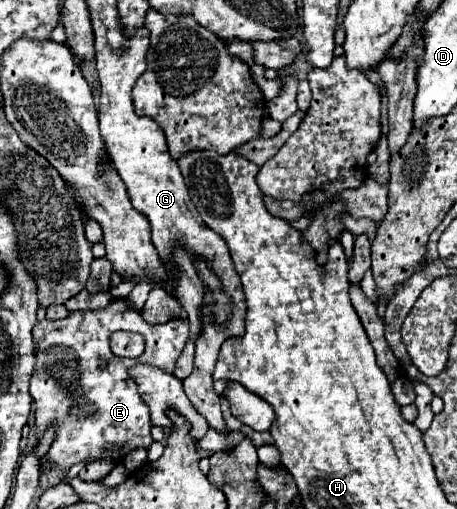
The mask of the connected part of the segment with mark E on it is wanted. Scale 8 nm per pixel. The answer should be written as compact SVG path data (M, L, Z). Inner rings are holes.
M113 298L103 310L77 310L63 320L41 320L33 328L33 338L37 342L37 364L31 376L35 436L41 440L47 430L55 430L55 438L43 456L53 468L65 472L73 464L91 460L121 464L131 450L153 444L149 410L139 400L137 384L129 378L129 370L135 364L151 364L173 374L177 358L189 340L187 318L147 324L141 312L129 306L127 298ZM117 330L137 332L145 338L145 350L139 358L119 358L111 352L109 338ZM101 362L107 366L101 368Z

